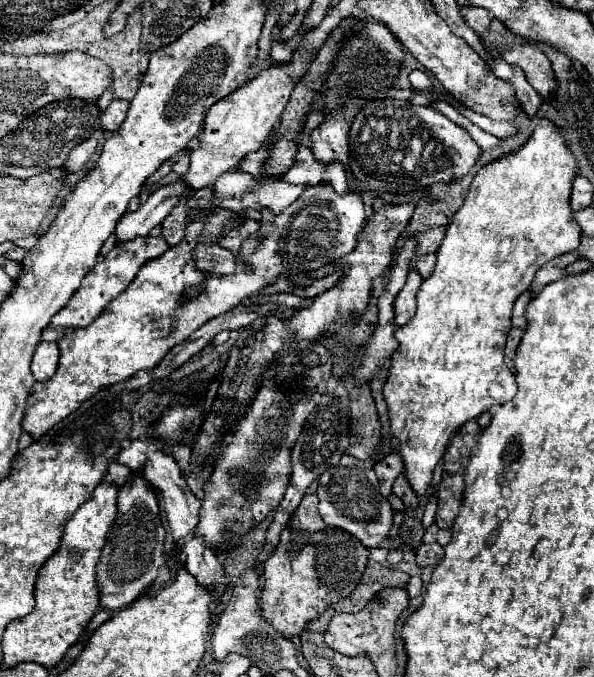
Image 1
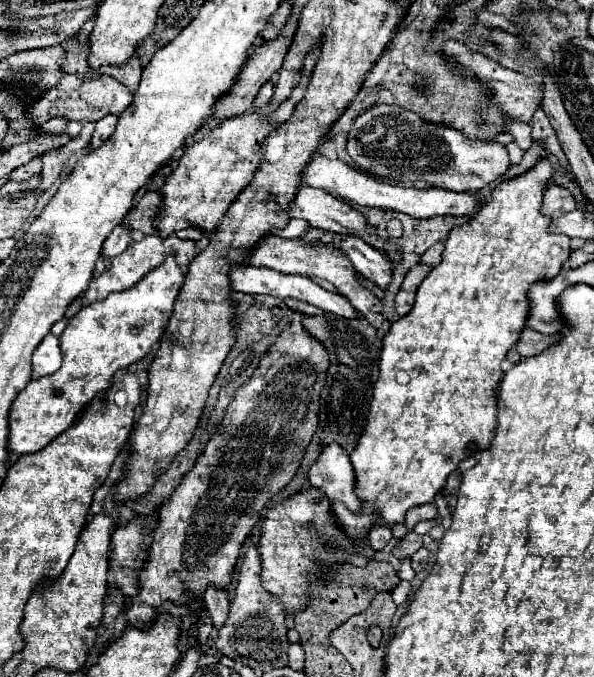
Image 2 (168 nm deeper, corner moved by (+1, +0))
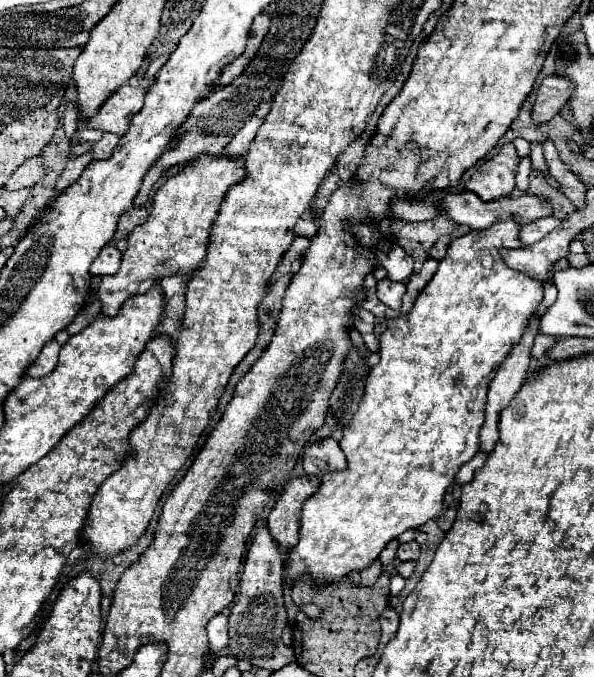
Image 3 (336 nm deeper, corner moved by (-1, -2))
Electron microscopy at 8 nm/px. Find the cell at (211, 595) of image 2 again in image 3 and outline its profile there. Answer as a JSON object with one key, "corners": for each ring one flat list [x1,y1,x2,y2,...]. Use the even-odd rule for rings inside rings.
{"corners":[[222,613,222,615,216,615,214,619,210,619,208,623,208,641,210,641,210,649,216,653,216,651,222,651,224,647,228,647,228,617]]}

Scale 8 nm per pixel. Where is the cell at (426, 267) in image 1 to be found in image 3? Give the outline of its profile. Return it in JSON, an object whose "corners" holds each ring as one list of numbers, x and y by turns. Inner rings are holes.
{"corners":[[448,235,440,237,440,239,434,243,434,247,428,251,428,253,430,253,430,257,440,261,440,259,446,255,446,249,448,249,448,243,450,243,450,241,452,241,452,237,448,237]]}

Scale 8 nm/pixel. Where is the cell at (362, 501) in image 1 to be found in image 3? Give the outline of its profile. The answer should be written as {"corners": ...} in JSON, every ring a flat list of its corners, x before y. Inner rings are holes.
{"corners":[[324,437,318,443,310,443,302,453,304,471,308,475,326,475,346,467,346,457,334,437]]}

